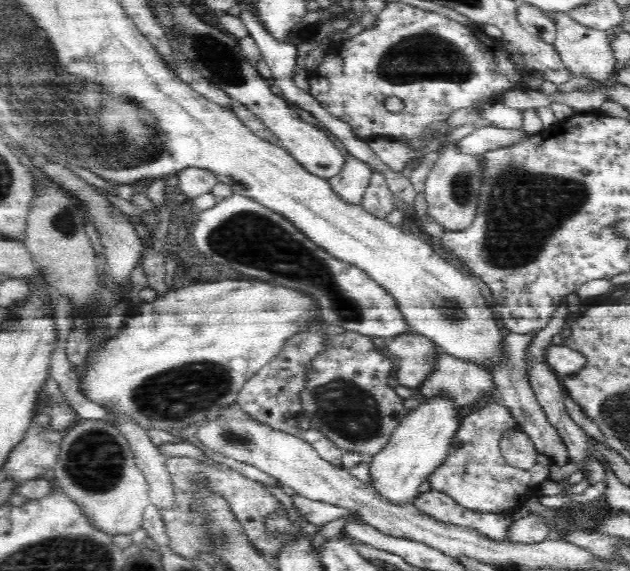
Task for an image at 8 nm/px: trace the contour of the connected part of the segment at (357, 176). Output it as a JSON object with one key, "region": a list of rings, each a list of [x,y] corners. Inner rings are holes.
{"region":[[[348,153],[343,154],[343,166],[341,170],[328,179],[331,186],[347,202],[360,204],[363,198],[366,186],[375,174],[370,168],[370,162],[357,158],[357,156]]]}

